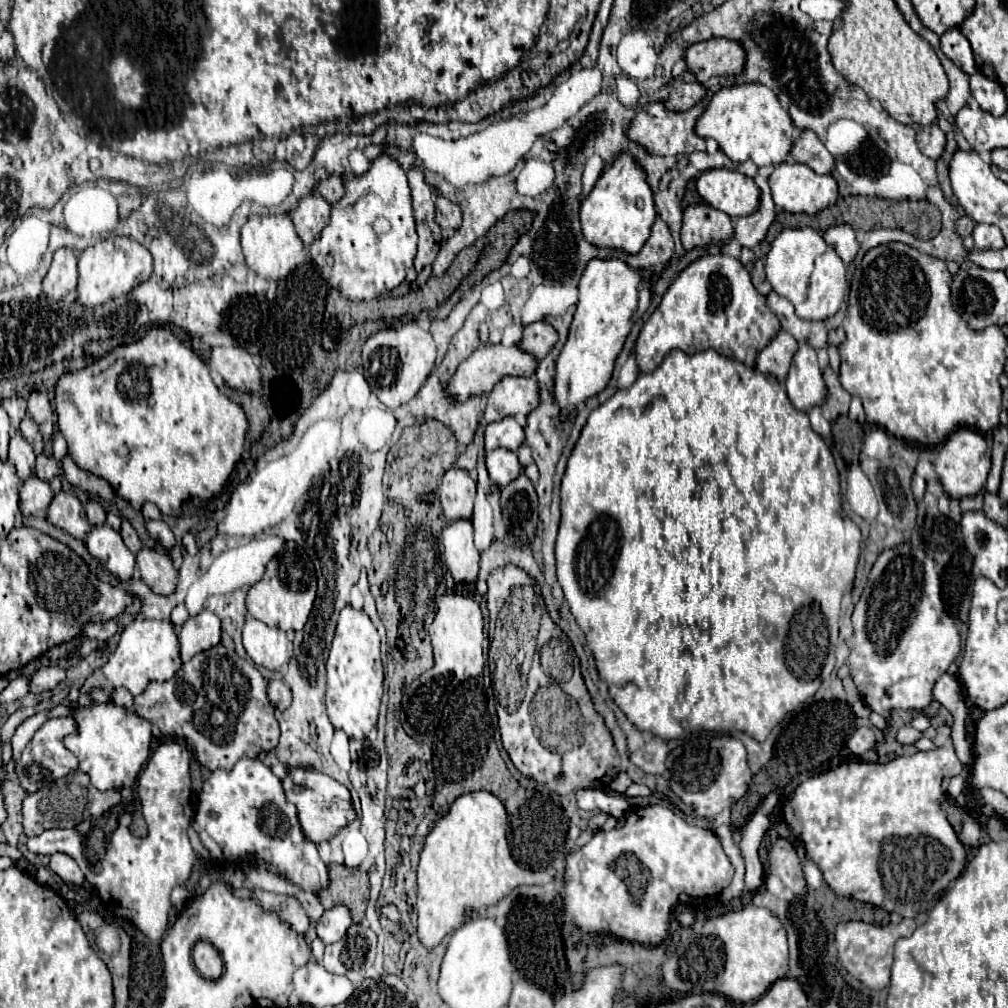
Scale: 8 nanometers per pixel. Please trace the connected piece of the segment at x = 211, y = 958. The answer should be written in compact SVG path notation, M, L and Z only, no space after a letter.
M198 942L194 946L192 958L194 958L194 966L196 966L198 974L202 974L202 978L216 980L224 970L224 962L222 962L218 950L214 946L210 946L208 942Z

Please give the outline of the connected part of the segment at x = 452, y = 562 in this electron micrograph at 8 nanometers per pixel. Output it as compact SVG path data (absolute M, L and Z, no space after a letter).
M456 520L446 524L440 534L442 556L448 572L456 583L474 582L478 576L480 554L474 546L474 530L470 520Z

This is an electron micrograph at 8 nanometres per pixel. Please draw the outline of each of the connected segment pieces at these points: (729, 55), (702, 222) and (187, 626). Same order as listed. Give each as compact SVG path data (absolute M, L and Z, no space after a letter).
M712 38L706 42L692 44L686 50L684 58L688 70L698 76L698 82L706 84L712 76L742 74L746 52L738 42L730 42L728 38Z
M696 204L684 210L682 246L686 252L702 246L722 246L732 238L732 220L722 210L716 210L708 204Z
M202 610L200 614L188 618L178 632L180 642L180 658L182 662L188 662L194 654L208 650L220 642L220 622L218 616L210 610Z

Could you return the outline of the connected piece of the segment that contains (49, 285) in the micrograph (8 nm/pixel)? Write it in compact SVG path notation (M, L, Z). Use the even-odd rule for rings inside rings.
M60 248L54 254L52 266L42 282L42 296L50 300L64 300L68 294L76 290L78 282L78 266L76 252L70 248Z

